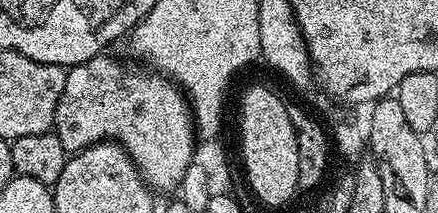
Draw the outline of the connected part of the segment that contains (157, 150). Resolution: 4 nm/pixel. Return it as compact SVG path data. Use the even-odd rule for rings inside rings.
M100 54L67 68L65 90L61 90L61 102L57 102L53 129L55 136L61 138L61 146L65 146L69 154L104 142L120 144L131 155L132 162L137 166L148 188L156 193L174 193L181 178L185 178L185 170L189 170L196 159L197 133L191 105L188 104L183 89L174 80L151 70L138 72L135 68L126 68L121 61L107 55Z

